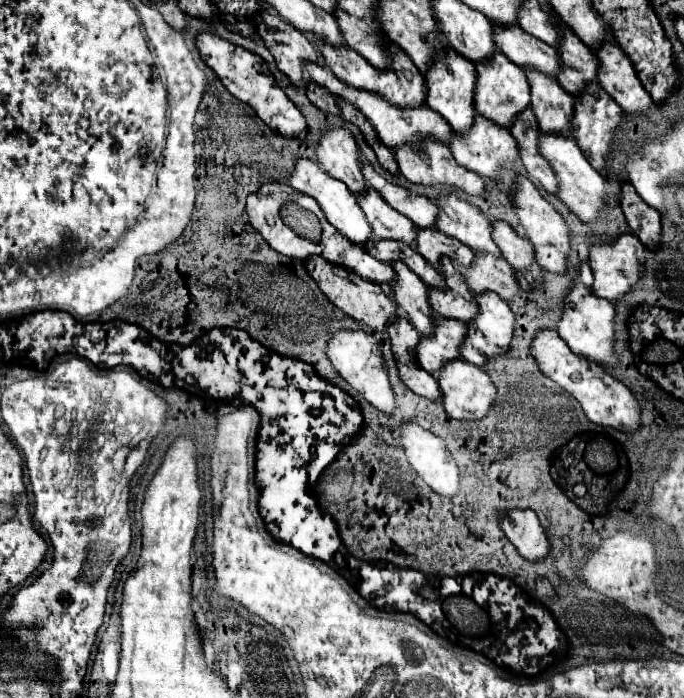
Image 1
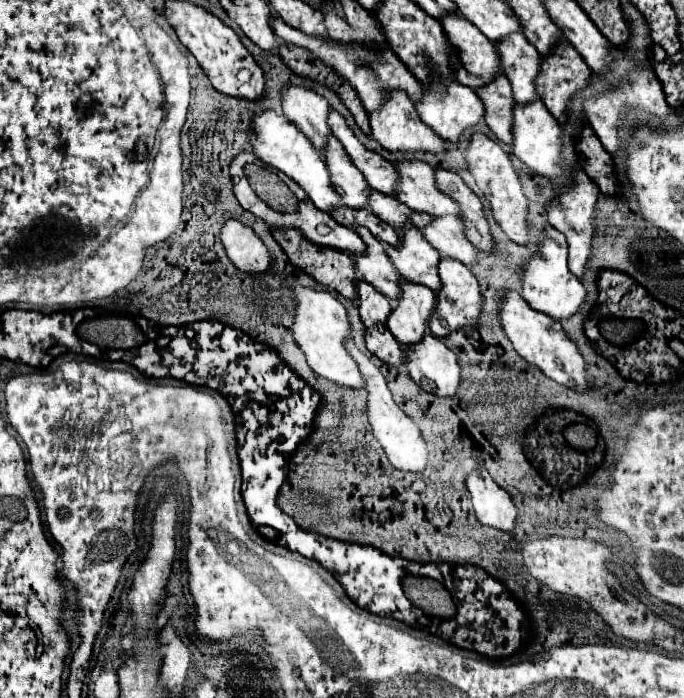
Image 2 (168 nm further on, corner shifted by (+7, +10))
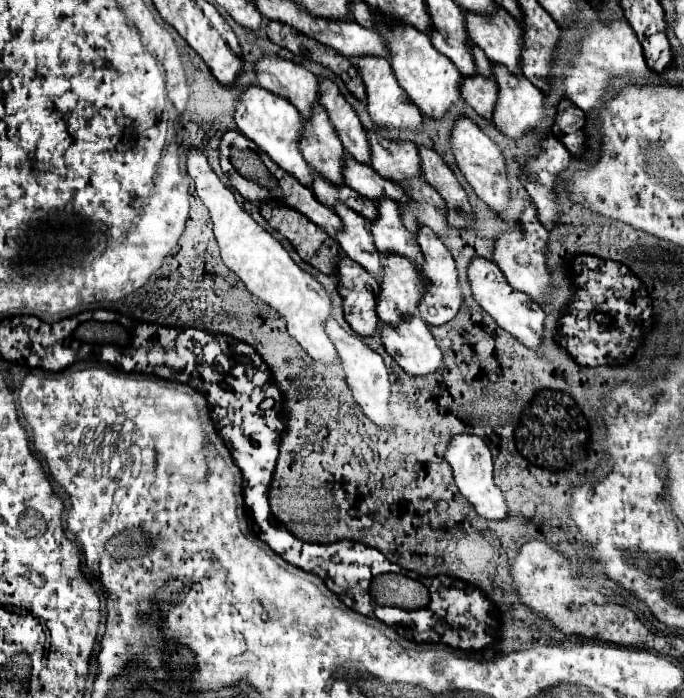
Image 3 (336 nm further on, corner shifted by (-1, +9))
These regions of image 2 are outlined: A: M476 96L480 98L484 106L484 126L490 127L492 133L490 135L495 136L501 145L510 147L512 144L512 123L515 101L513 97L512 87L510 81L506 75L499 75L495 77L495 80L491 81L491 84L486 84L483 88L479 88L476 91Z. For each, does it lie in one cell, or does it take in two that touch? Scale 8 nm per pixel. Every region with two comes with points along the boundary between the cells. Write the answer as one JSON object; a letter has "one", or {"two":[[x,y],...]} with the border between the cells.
{"A":"one"}

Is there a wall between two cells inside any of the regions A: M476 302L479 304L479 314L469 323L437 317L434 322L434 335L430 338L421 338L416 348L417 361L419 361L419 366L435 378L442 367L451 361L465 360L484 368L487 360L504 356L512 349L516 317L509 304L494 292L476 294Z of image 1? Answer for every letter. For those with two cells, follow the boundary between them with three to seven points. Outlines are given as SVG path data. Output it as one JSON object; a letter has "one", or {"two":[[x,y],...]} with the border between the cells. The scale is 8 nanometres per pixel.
{"A":{"two":[[466,323],[467,332],[459,348],[459,355],[462,359]]}}

